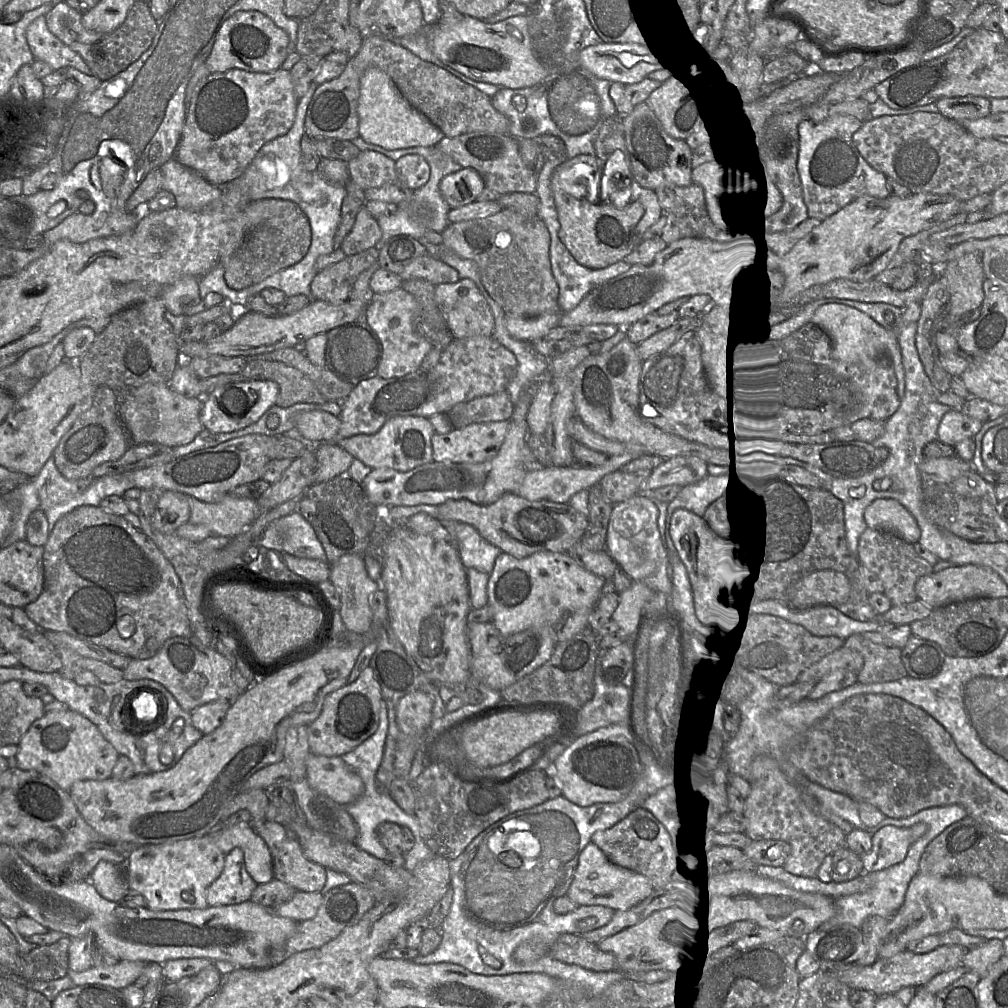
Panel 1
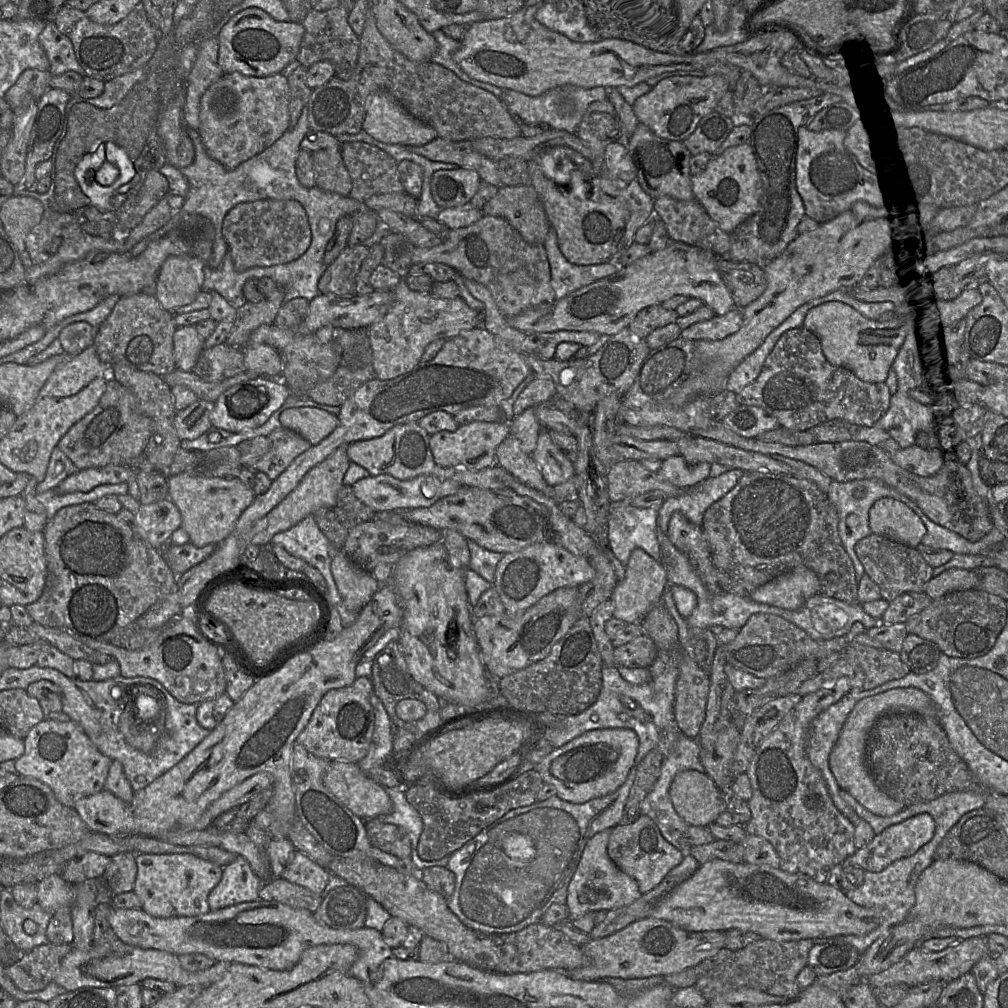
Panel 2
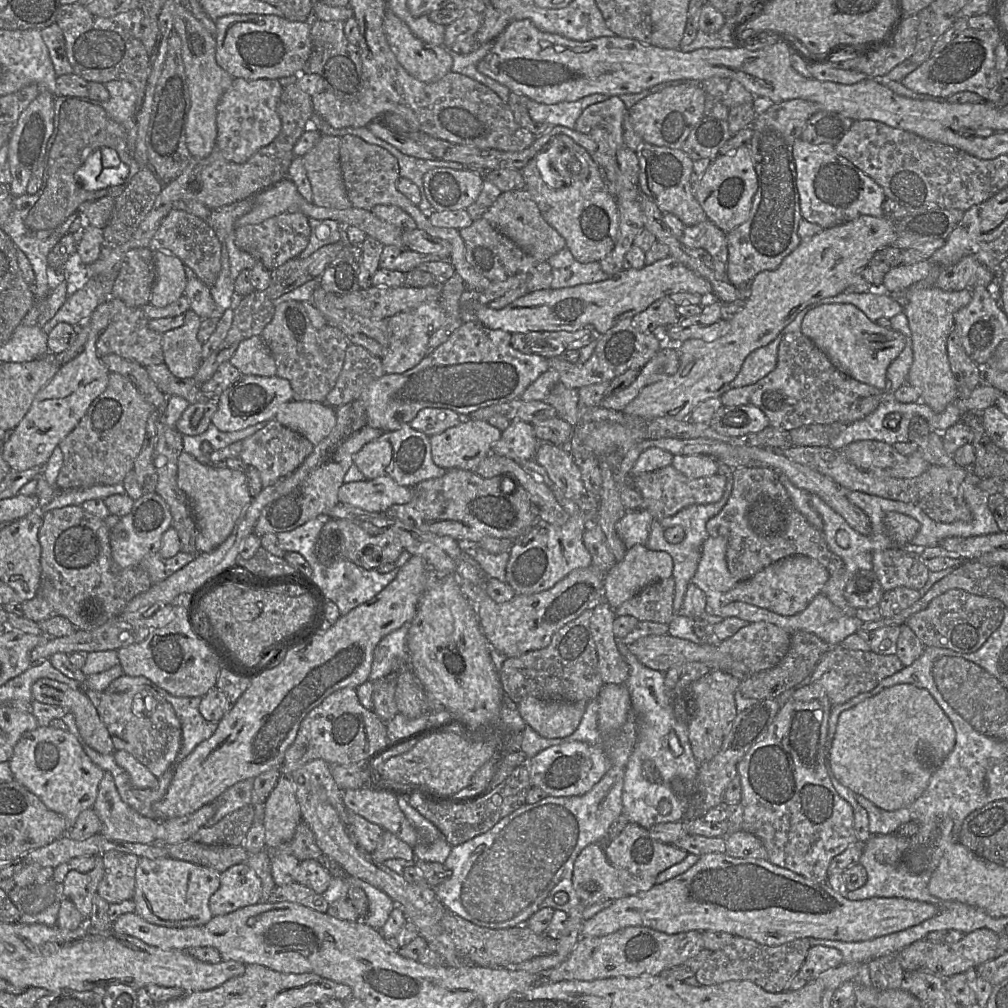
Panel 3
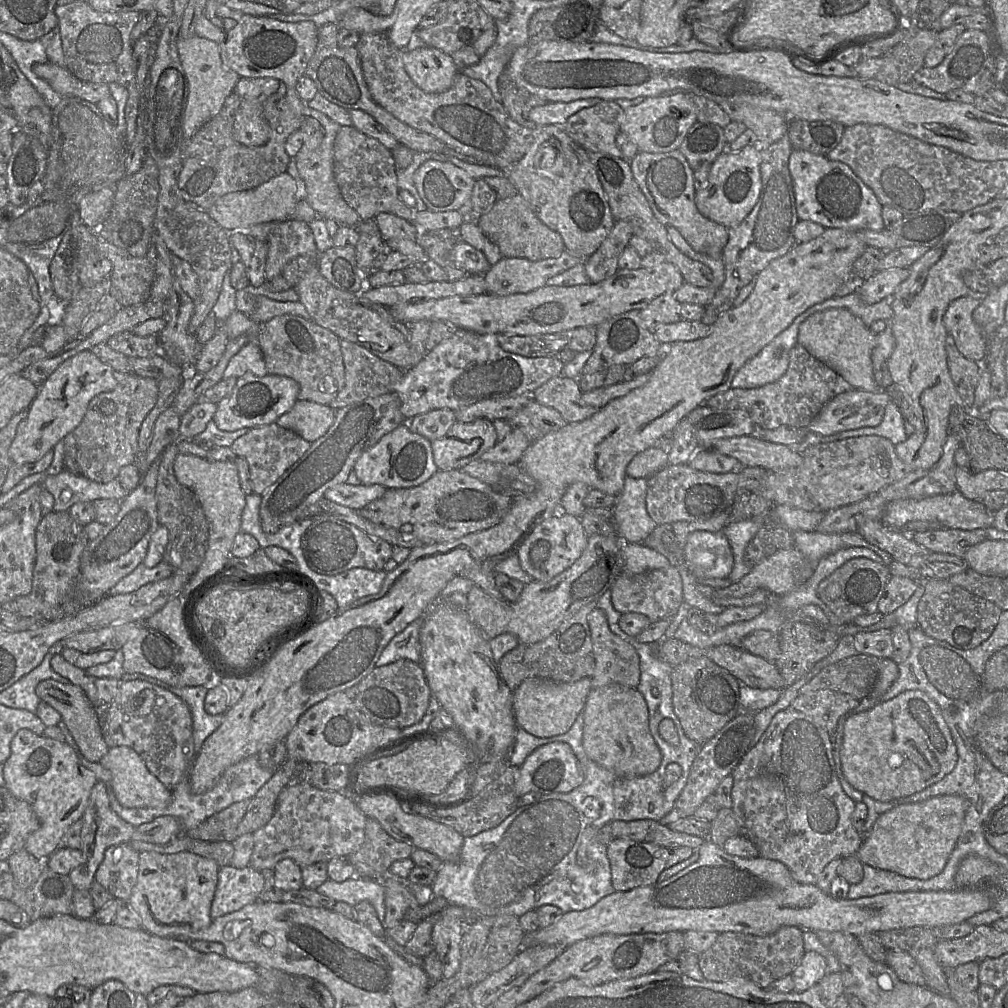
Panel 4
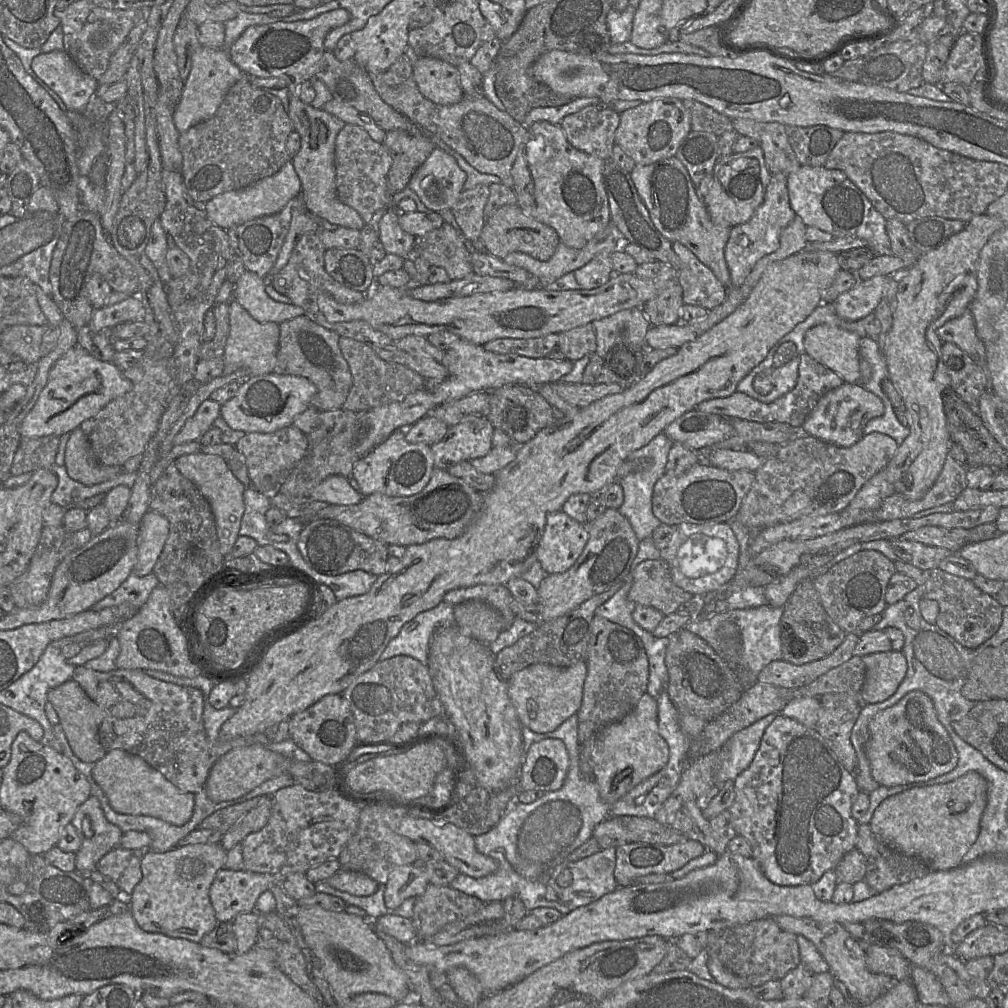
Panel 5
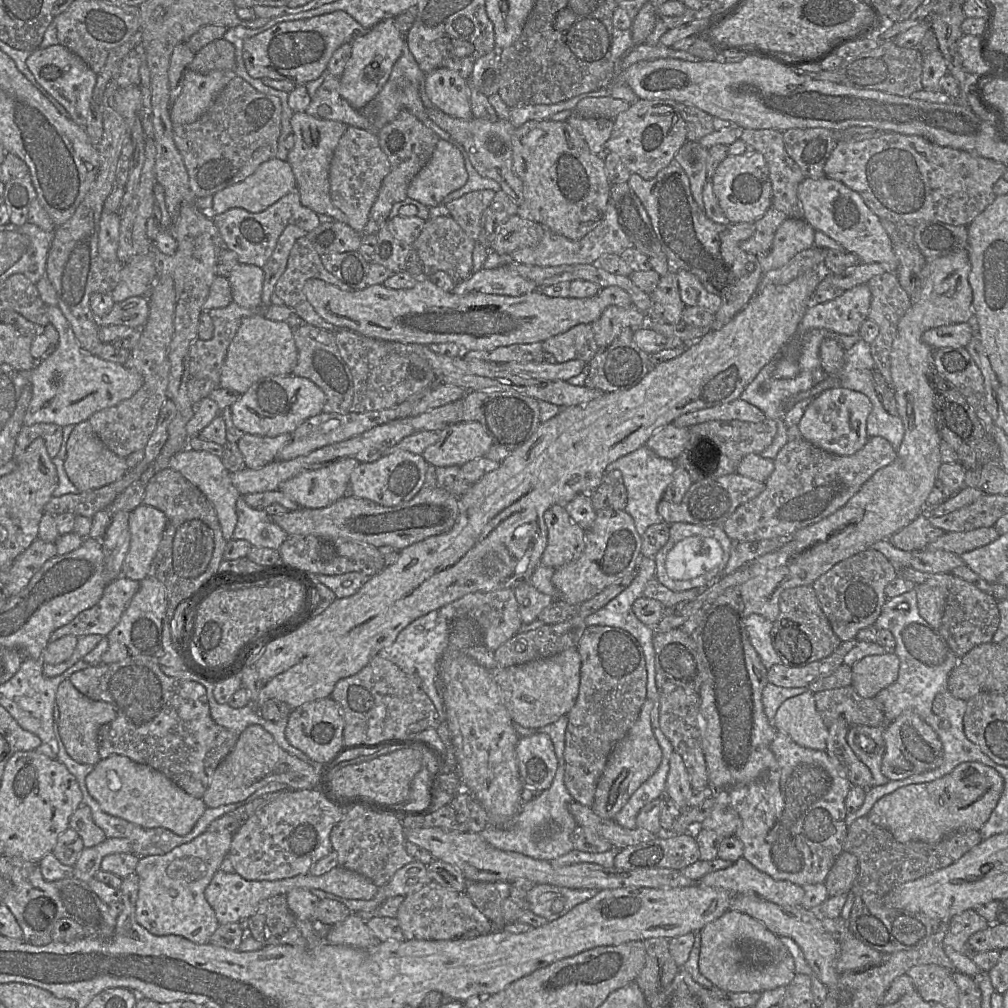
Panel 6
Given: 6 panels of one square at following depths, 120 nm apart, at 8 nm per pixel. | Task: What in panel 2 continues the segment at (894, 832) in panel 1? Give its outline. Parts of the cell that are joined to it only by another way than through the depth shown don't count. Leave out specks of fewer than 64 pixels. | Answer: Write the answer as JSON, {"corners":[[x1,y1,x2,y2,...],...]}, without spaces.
{"corners":[[919,814,886,828,882,833,875,835,871,843,861,849,856,849,855,853,842,863,859,866,869,872,880,872,894,861,912,856,932,839,934,832,933,818,929,814]]}

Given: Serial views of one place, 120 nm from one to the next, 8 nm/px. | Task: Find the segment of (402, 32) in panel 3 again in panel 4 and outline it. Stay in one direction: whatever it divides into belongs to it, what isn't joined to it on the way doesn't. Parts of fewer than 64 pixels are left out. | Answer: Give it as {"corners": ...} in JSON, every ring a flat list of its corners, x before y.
{"corners":[[433,47,403,51,405,70,413,82,427,93,442,93,460,72,453,57]]}

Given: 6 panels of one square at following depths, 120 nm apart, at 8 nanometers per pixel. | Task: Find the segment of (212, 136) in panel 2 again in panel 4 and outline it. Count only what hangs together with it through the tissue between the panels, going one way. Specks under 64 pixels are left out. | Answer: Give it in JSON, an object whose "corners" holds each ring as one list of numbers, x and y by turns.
{"corners":[[241,77,234,92,240,97,240,106,235,114,233,136,243,145,264,145,270,138,271,128,264,116,264,101,276,93,280,81,276,78]]}

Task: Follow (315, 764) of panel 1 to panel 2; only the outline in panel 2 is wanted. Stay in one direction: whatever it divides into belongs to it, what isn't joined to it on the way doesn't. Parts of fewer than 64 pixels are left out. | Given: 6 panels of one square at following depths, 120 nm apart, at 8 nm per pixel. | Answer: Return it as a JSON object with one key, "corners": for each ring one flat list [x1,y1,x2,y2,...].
{"corners":[[331,761,323,783,335,797,363,820,371,820,392,812,393,803,385,788,368,777,355,763]]}

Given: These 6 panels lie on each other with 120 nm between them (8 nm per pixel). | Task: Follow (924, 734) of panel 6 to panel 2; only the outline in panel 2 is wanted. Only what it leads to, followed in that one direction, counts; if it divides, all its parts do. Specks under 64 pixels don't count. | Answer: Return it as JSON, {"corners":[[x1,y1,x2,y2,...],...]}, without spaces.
{"corners":[[915,687,894,688,859,701,849,713,829,756,830,770,839,787,878,816,893,816,906,805,878,787,866,764,868,735,876,721,889,713,914,713,937,718,937,707,928,694]]}

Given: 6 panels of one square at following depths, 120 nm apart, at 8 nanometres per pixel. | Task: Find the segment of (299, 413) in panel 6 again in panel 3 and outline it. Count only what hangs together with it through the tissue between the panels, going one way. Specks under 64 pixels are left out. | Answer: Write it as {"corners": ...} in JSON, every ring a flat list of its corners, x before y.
{"corners":[[241,375,217,397,217,410,211,423,222,432,234,432,275,418,280,407,293,400,293,390,288,380,278,377]]}

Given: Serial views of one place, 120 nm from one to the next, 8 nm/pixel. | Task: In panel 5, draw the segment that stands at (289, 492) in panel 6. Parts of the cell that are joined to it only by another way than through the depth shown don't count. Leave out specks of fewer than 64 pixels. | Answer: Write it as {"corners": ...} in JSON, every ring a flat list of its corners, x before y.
{"corners":[[333,475,314,487,309,497,330,505,353,505,361,502,364,496,350,486,347,477]]}

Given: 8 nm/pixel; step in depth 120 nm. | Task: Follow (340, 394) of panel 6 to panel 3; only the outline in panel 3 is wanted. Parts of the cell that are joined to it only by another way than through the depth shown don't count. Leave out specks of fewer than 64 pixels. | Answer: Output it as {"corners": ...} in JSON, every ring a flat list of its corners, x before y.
{"corners":[[291,300,276,305,273,318,263,329,261,338,275,360,276,376,290,382,293,400,324,403,326,396,334,388,341,373,346,349,350,344,347,337,339,329,328,324,320,329,314,328,303,304]]}

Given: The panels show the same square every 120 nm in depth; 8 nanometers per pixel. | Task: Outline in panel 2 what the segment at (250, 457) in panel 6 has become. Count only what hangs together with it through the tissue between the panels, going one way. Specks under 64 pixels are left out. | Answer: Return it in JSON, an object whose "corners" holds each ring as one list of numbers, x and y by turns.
{"corners":[[279,428,267,436,271,442,269,451,258,459,251,469,263,472,274,481,300,454,312,445,298,433]]}

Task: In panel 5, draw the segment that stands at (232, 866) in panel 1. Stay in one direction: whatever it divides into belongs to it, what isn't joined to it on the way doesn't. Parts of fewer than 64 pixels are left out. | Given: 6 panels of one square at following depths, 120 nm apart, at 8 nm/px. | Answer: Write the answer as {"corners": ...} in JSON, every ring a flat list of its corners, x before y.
{"corners":[[222,868,210,887,217,921,230,922,237,915,254,912,262,893,281,880,281,876]]}

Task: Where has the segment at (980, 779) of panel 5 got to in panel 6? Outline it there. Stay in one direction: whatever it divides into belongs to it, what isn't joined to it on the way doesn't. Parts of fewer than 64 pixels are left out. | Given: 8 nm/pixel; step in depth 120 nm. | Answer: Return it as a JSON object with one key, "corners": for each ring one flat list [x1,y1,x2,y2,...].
{"corners":[[964,762,945,776,898,788,880,798,868,813,874,824,887,829,898,842,935,843,961,829,980,830,1004,789,1002,776,979,762]]}

